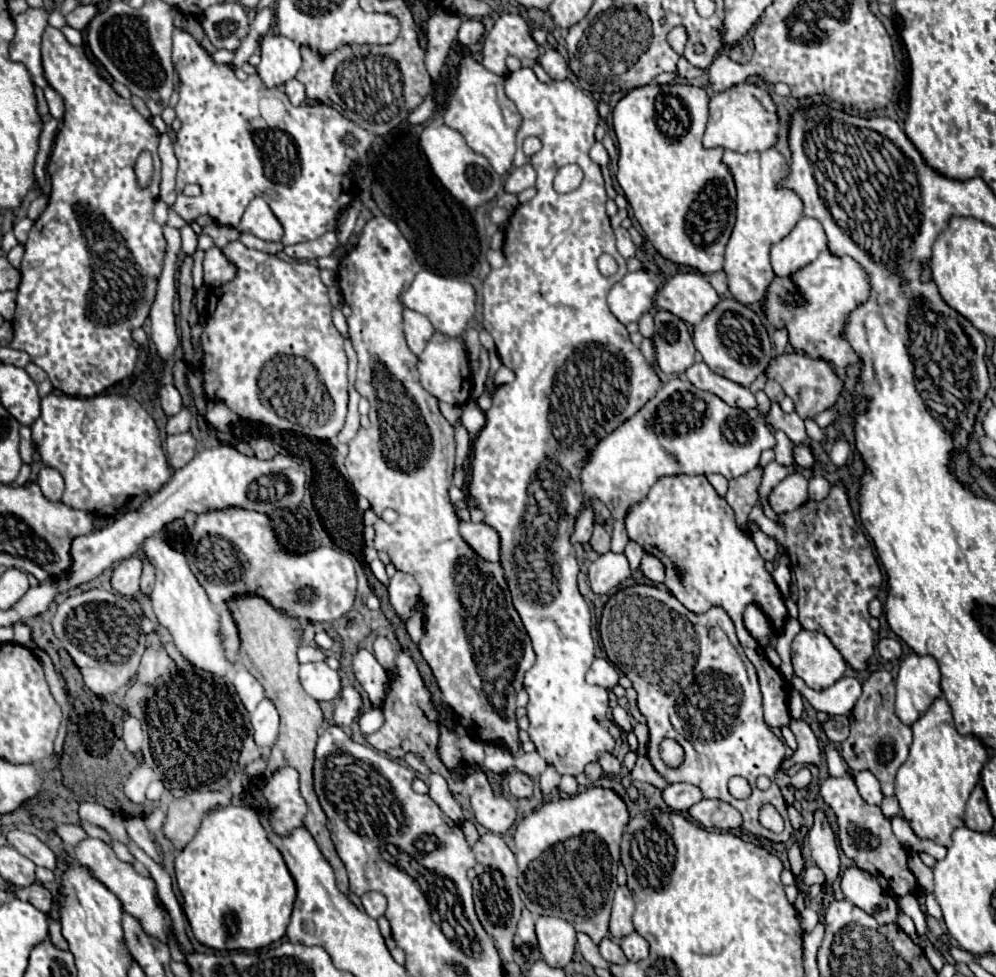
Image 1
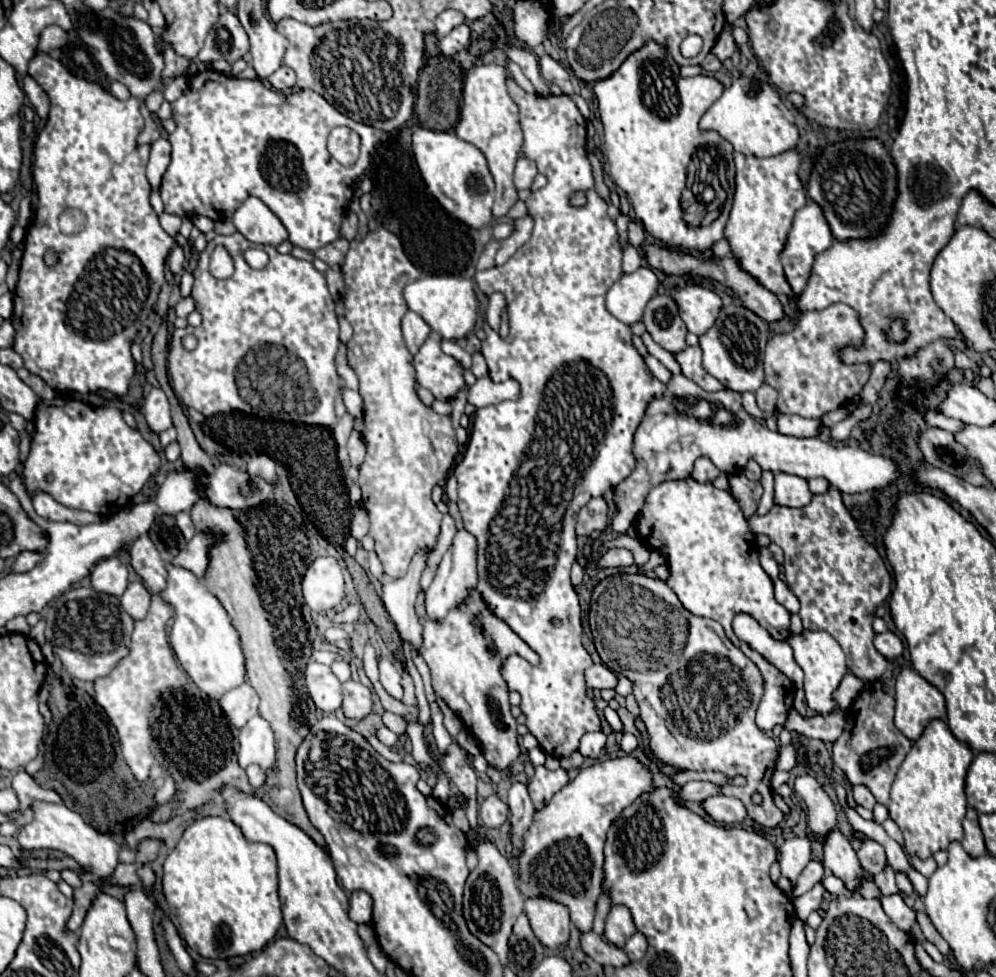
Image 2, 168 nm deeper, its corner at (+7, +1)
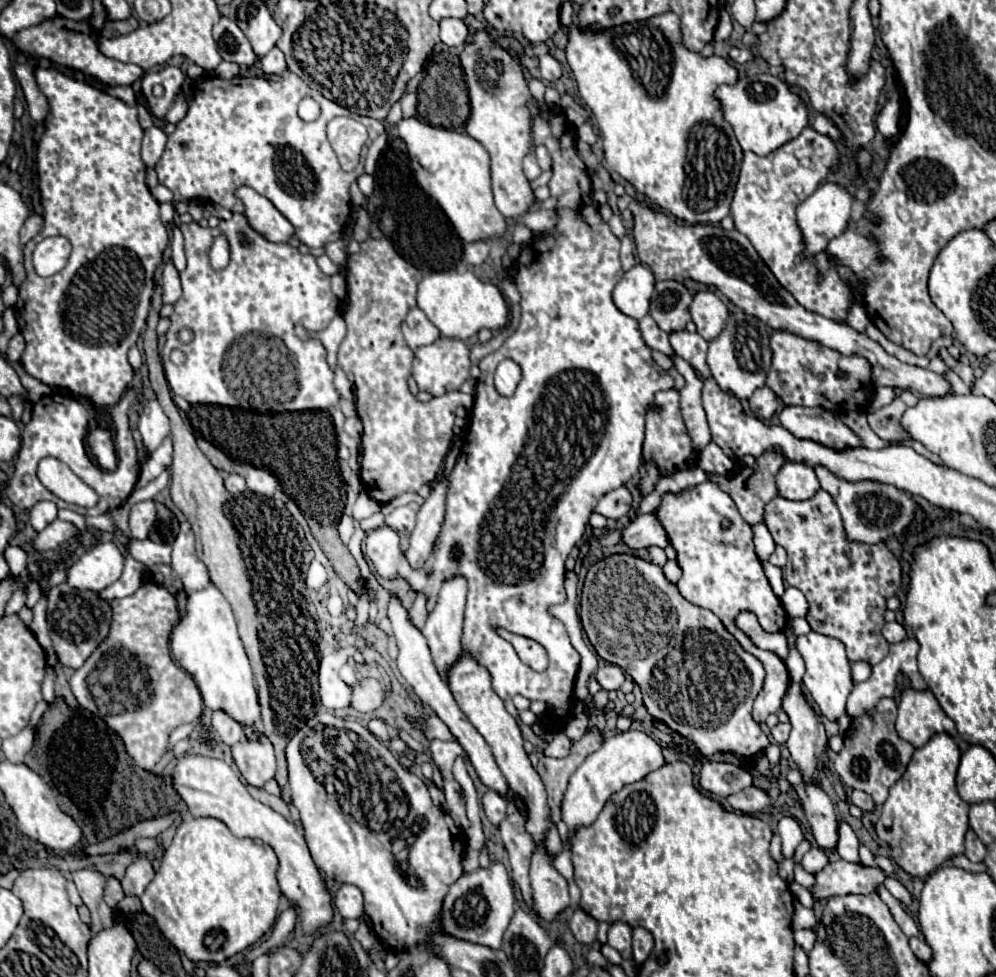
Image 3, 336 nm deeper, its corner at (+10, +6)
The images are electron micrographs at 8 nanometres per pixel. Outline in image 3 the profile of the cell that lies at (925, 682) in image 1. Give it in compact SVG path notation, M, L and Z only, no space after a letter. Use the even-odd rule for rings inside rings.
M909 686L903 690L895 728L899 736L915 748L923 746L933 734L939 732L957 736L953 720L943 712L939 700L929 688L915 690Z

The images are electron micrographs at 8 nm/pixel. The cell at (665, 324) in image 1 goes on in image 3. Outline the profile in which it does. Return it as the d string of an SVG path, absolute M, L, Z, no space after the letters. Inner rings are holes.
M673 280L657 282L649 314L663 332L671 334L683 330L685 324L689 322L689 310L687 310L689 304L691 294L683 284Z

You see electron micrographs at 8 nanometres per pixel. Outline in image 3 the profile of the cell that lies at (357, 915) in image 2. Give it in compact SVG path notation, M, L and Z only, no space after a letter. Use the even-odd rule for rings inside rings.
M343 884L335 894L335 908L343 918L361 918L363 910L363 894L357 886Z

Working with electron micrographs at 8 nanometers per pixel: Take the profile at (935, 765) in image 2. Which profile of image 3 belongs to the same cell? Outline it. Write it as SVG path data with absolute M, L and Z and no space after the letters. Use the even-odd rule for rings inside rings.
M935 734L925 746L913 752L913 758L905 774L901 776L899 782L895 782L889 788L889 798L881 808L881 818L877 820L875 830L879 838L891 846L895 862L911 876L927 878L935 868L939 868L951 856L963 852L963 840L969 828L969 822L967 822L969 804L959 798L955 788L955 774L959 768L959 760L961 760L961 750L955 744L955 740L949 734Z

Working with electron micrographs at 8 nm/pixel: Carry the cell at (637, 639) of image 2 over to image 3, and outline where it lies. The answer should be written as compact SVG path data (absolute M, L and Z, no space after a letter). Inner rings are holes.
M613 554L593 564L583 584L581 622L597 654L603 660L623 668L639 684L647 712L655 720L667 724L671 730L687 738L701 756L731 752L739 760L743 760L743 764L749 766L755 754L765 752L765 748L769 746L769 738L765 736L761 726L751 718L753 702L765 678L763 664L741 647L711 610L687 602L679 594L677 586L663 576L659 566L625 554Z

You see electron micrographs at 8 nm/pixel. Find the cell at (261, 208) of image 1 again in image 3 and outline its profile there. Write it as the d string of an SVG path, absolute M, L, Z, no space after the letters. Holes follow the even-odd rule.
M239 188L237 190L237 198L243 202L245 206L245 218L249 222L249 226L263 234L263 238L267 238L269 242L287 242L295 228L291 226L291 222L259 192L255 192L253 188Z

